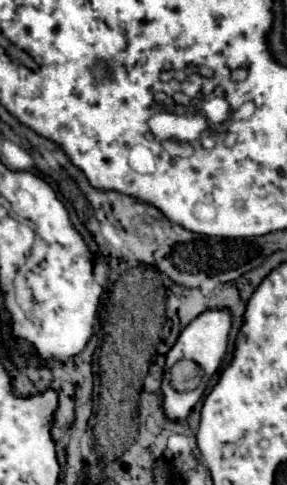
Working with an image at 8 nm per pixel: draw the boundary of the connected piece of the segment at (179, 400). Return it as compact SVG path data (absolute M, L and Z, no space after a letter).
M164 377L161 384L164 396L164 412L170 420L180 420L190 414L194 404L200 400L204 394L204 387L199 386L193 391L180 393L170 385L170 377Z

